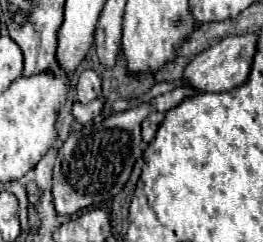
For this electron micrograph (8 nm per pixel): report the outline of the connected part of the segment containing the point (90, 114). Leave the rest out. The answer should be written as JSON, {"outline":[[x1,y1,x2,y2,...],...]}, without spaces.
{"outline":[[97,97,95,101,87,103,87,105,81,105,81,103,73,103,73,117,79,121,79,123,91,123,103,109,105,101,103,97]]}

